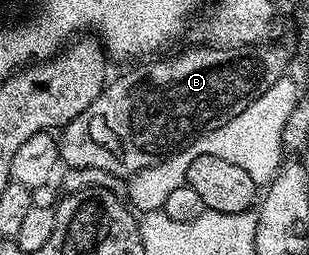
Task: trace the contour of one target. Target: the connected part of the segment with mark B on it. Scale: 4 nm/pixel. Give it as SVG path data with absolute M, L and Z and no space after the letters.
M259 43L240 49L186 49L175 57L144 66L131 77L118 77L115 81L113 78L102 94L61 130L58 147L61 164L71 165L74 169L99 169L102 173L129 179L141 169L155 165L159 159L177 153L188 139L216 131L225 118L244 111L248 103L260 99L260 95L287 72L285 51L270 44Z

